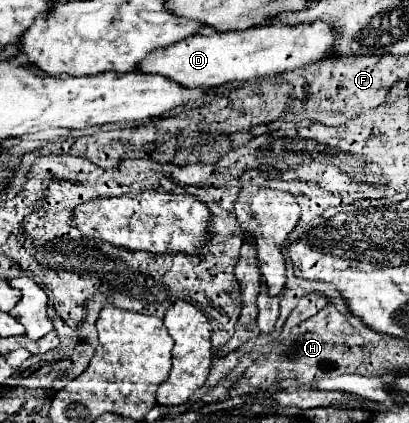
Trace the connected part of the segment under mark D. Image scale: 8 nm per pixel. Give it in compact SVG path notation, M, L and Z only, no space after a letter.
M325 22L299 26L261 26L239 32L213 32L207 36L189 36L167 48L153 50L139 62L137 72L161 74L185 88L213 88L225 82L247 82L251 78L273 76L287 70L319 62L329 56L335 30Z

